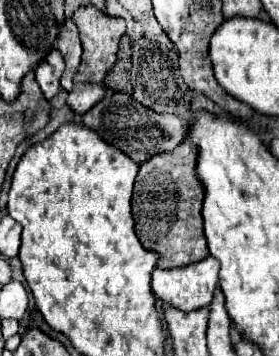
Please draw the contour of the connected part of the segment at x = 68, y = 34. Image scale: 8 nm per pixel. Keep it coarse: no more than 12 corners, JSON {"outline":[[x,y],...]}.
{"outline":[[71,18],[59,26],[57,48],[65,60],[61,86],[69,92],[81,62],[79,30]]}

